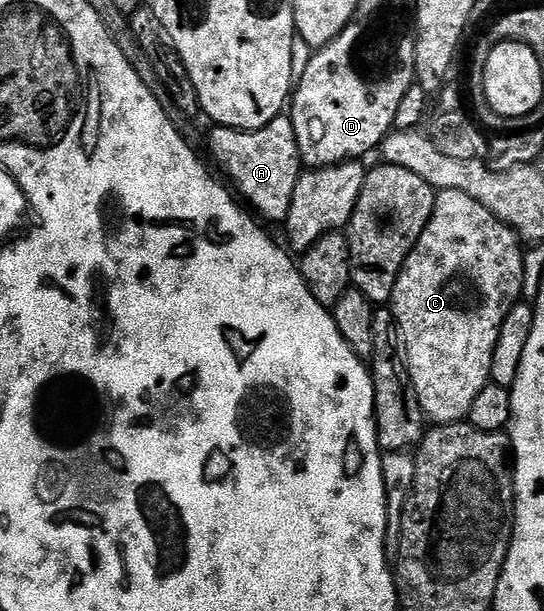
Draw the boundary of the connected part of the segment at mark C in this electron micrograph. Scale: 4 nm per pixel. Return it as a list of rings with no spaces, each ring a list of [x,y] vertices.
[[[451,189],[437,190],[432,215],[416,247],[412,247],[388,302],[398,328],[404,373],[427,422],[434,425],[465,422],[476,395],[491,384],[490,372],[494,369],[494,352],[502,337],[502,324],[522,293],[522,249],[523,242],[488,207],[476,203],[472,195]]]

